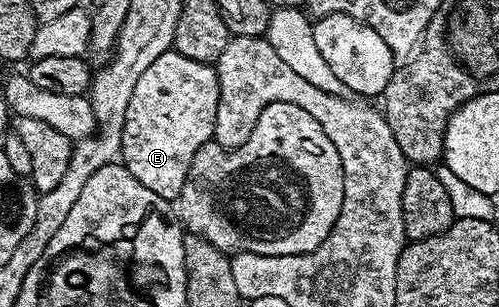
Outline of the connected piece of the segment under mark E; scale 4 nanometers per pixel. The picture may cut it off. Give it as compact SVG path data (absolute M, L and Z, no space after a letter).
M171 48L158 57L140 76L136 89L132 92L132 100L128 100L128 116L124 116L124 132L122 133L121 161L128 172L144 184L156 196L174 200L181 195L190 177L190 165L196 152L211 141L214 136L216 112L218 111L218 71L211 63L200 60L188 60L188 56Z

